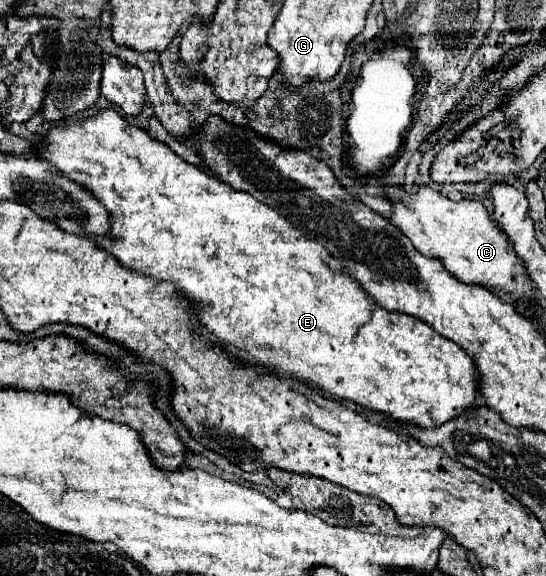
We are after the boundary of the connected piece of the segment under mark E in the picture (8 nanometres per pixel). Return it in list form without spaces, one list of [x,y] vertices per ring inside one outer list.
[[[101,110],[97,116],[87,118],[79,124],[71,124],[65,128],[53,128],[47,134],[47,144],[39,144],[37,146],[37,156],[51,162],[57,170],[61,170],[67,178],[71,178],[73,182],[85,186],[87,190],[91,190],[91,194],[109,210],[111,214],[111,230],[115,234],[115,240],[105,240],[105,238],[95,238],[97,244],[107,250],[109,254],[113,254],[125,268],[131,268],[139,274],[145,276],[153,276],[159,280],[167,280],[177,284],[185,296],[189,300],[195,302],[195,306],[199,308],[199,322],[203,324],[203,330],[207,330],[207,334],[227,342],[229,346],[235,346],[237,350],[247,352],[247,356],[253,362],[265,364],[265,366],[273,366],[277,370],[281,370],[283,374],[291,374],[299,380],[305,380],[307,384],[321,388],[325,394],[333,394],[335,400],[347,400],[353,402],[365,410],[373,410],[375,414],[383,414],[389,420],[395,420],[399,424],[413,424],[417,428],[435,428],[441,426],[449,420],[455,420],[467,412],[471,412],[477,406],[477,396],[479,396],[479,380],[481,374],[475,366],[475,362],[467,356],[467,352],[463,352],[455,342],[451,344],[451,340],[443,338],[441,334],[437,334],[429,324],[425,324],[423,320],[409,316],[409,314],[401,314],[401,312],[389,312],[385,308],[381,308],[379,304],[375,304],[371,300],[371,296],[359,286],[359,282],[355,282],[349,274],[349,270],[343,266],[343,262],[339,262],[337,258],[333,258],[327,248],[319,242],[313,242],[311,238],[303,236],[297,228],[291,226],[291,222],[287,218],[283,218],[281,214],[277,214],[271,206],[255,200],[251,194],[241,192],[241,190],[233,190],[231,186],[227,186],[225,182],[205,174],[203,170],[199,170],[193,164],[187,164],[181,156],[177,156],[167,144],[153,140],[145,130],[127,124],[115,110]]]

